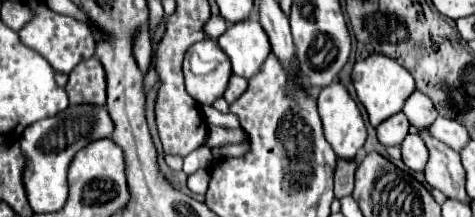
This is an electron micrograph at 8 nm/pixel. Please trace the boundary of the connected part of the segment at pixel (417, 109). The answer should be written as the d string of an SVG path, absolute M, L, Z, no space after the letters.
M418 90L408 96L408 102L404 102L404 110L402 112L406 114L408 122L412 126L416 126L416 128L430 126L436 120L436 116L438 116L432 100L426 98L426 94L422 94Z

